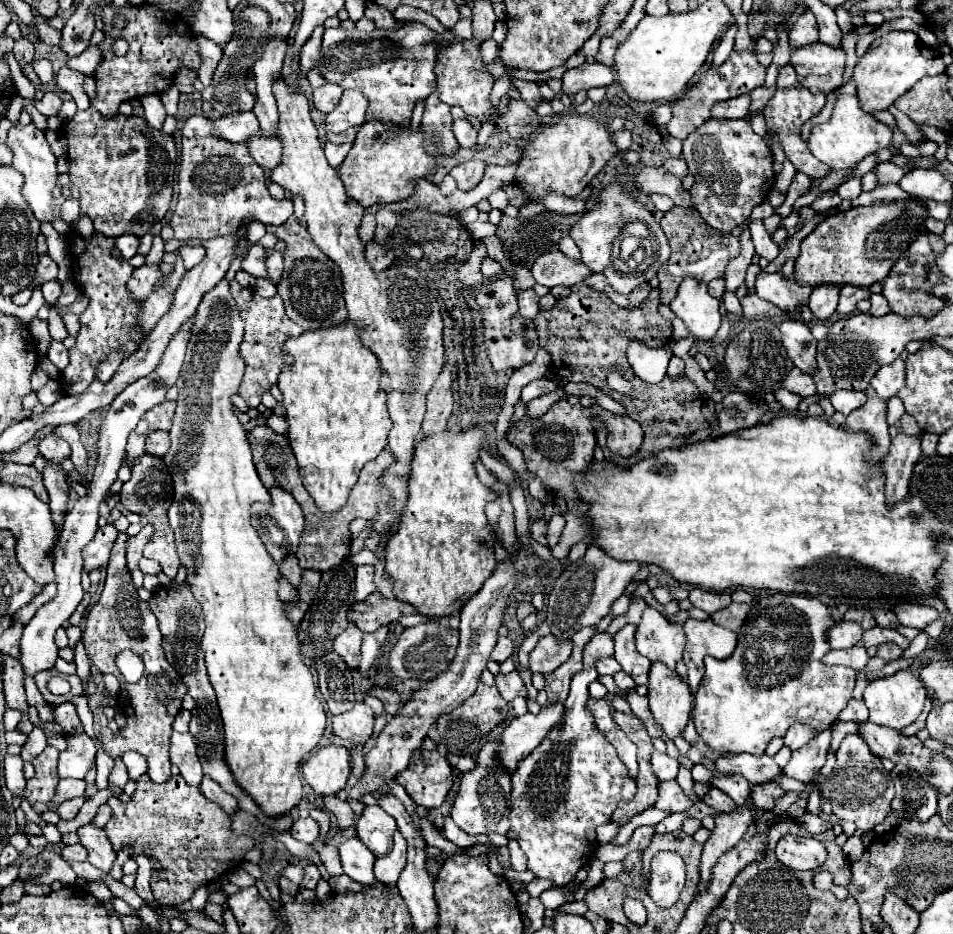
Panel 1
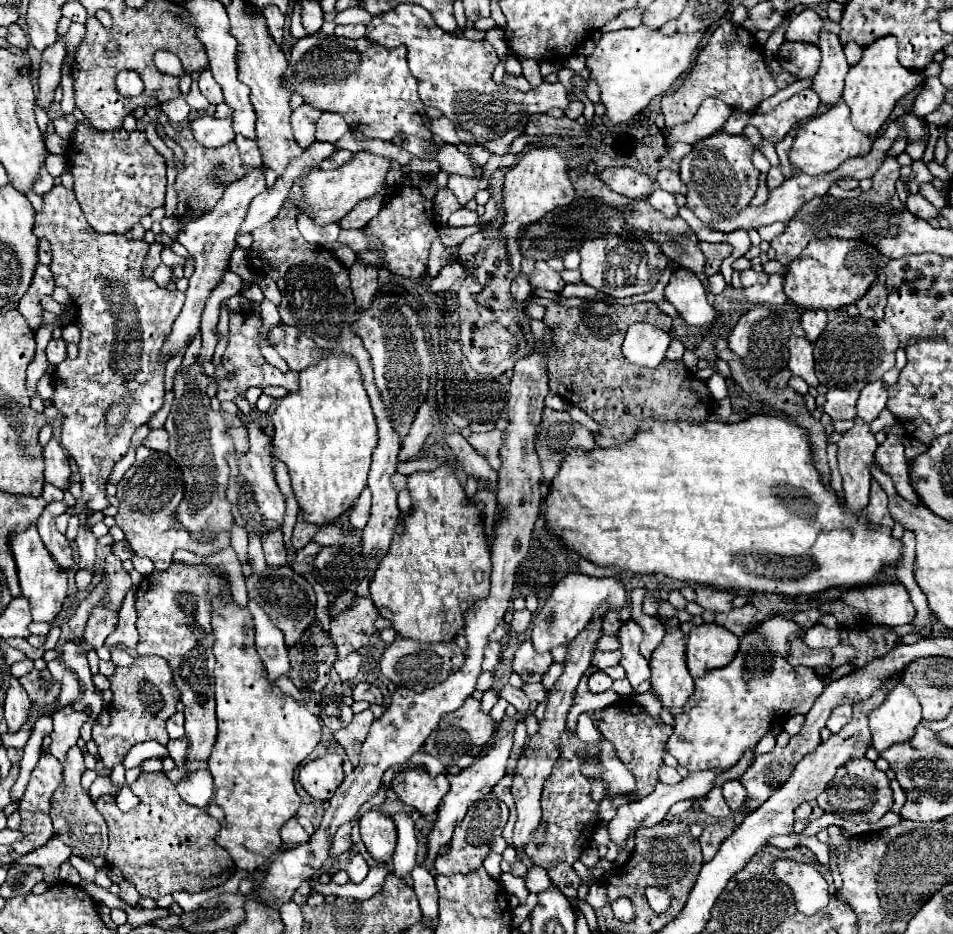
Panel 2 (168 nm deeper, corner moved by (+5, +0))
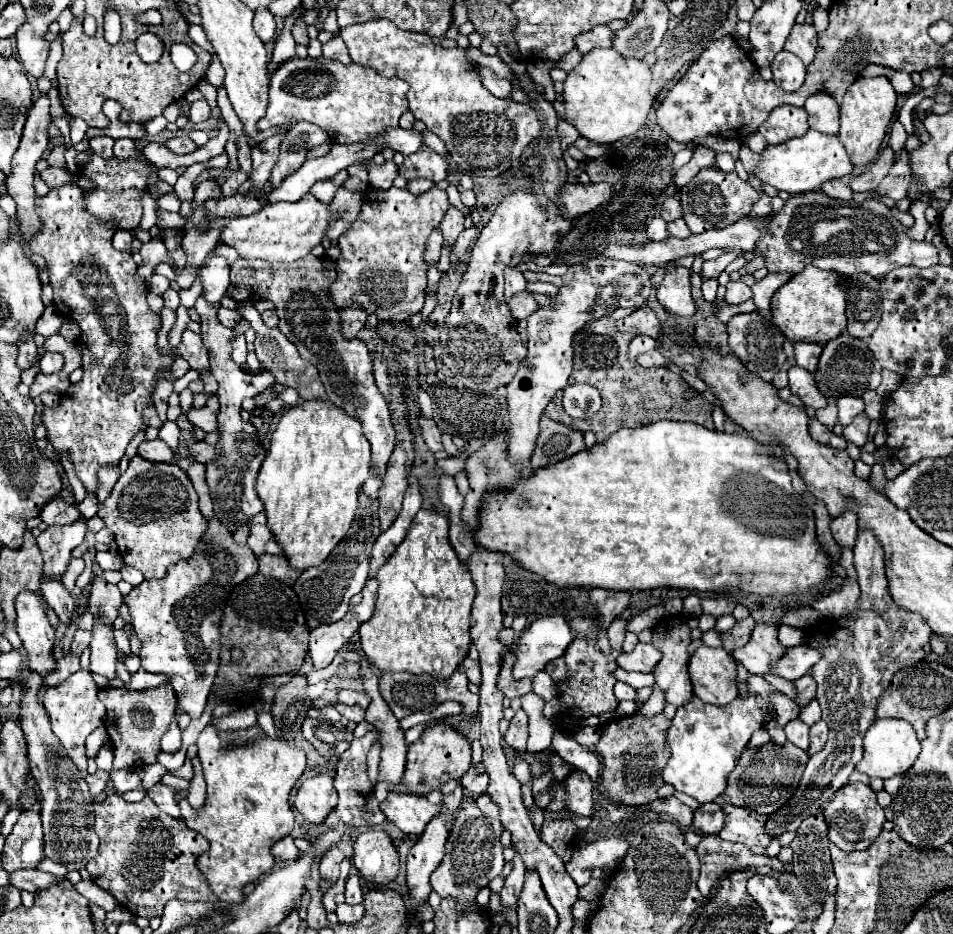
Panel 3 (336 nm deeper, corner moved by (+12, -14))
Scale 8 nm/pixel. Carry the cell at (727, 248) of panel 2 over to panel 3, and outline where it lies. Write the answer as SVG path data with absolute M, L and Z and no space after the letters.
M728 252L728 254L722 254L722 256L716 258L716 260L704 262L704 264L702 264L702 272L700 272L702 280L718 278L718 276L724 272L724 268L726 268L734 258L736 258L736 252Z

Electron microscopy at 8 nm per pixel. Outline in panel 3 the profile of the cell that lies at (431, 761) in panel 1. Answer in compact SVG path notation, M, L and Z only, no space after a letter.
M388 792L380 808L386 814L386 818L394 822L402 832L416 836L420 836L426 824L440 812L440 804L432 804L424 796L398 792Z

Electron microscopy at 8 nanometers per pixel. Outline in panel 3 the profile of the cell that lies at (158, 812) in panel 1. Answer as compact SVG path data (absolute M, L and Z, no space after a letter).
M114 794L108 796L104 802L94 806L94 814L96 814L96 834L100 836L100 848L98 848L98 858L94 858L86 870L90 872L92 880L108 890L120 906L128 908L132 914L136 916L160 916L166 902L170 902L172 898L178 900L202 900L202 902L212 902L218 900L210 886L208 880L204 878L204 874L200 872L200 868L196 866L196 858L208 850L208 840L204 836L200 836L198 832L190 830L184 820L176 820L172 816L160 814L158 806L150 800L144 798L142 802L126 802L122 796Z

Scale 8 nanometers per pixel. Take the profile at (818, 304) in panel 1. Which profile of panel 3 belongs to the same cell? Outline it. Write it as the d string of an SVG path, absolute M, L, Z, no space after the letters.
M796 342L794 344L794 352L796 352L796 364L814 372L818 358L822 354L822 344L814 344L814 342Z

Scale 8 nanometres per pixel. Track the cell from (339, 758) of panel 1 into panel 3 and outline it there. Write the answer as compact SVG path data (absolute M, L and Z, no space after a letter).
M320 774L304 780L294 800L298 812L312 824L324 822L326 816L336 808L336 804L338 804L338 794L328 774Z

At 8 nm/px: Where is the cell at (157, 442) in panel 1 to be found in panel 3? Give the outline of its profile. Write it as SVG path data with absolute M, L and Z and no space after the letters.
M156 438L152 442L142 442L138 446L138 456L142 456L144 460L150 460L150 462L170 462L174 452L166 442Z

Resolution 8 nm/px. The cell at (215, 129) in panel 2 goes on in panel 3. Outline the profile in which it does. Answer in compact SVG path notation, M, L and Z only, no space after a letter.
M174 136L174 138L166 140L166 146L168 146L174 154L190 154L190 152L194 152L194 150L198 148L190 138L184 138L184 136Z

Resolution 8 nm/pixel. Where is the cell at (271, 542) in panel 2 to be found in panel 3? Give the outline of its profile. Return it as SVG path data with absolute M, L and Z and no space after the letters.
M256 514L250 522L250 538L248 538L250 550L256 556L260 556L260 554L264 554L264 546L270 540L274 540L274 534L266 524L266 514Z

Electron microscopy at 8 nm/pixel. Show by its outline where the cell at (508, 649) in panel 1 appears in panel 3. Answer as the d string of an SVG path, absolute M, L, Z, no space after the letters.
M466 656L462 664L466 666L466 676L468 676L468 680L474 682L474 684L480 684L480 682L482 682L482 676L480 676L480 662Z

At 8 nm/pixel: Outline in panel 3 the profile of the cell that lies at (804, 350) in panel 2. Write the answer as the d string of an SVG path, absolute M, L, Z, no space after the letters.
M792 366L788 370L788 378L790 378L792 394L796 394L804 402L804 406L810 406L814 410L826 406L826 398L818 392L816 382L808 370L804 370L800 366Z

